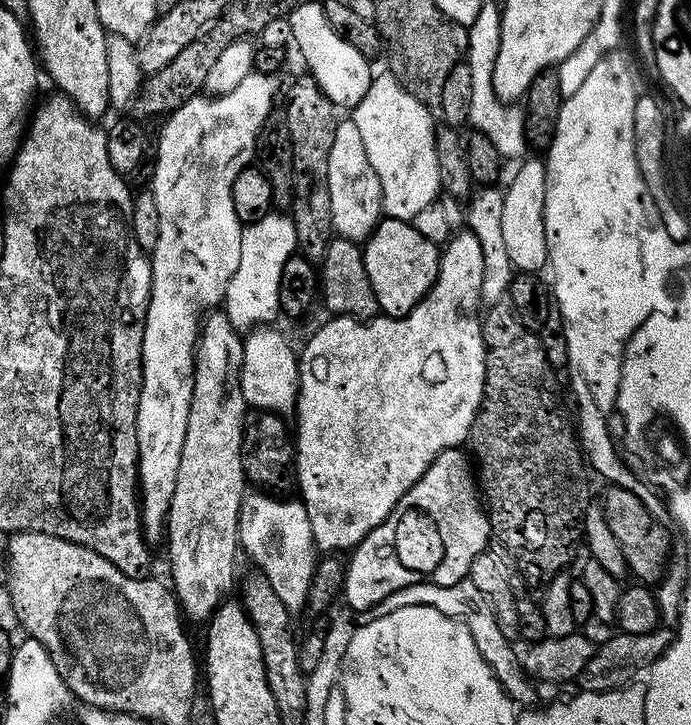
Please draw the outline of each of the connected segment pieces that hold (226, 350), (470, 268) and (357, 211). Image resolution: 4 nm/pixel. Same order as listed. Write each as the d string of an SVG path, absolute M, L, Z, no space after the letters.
M223 310L207 313L196 342L194 394L166 521L168 560L172 563L170 587L189 621L211 620L212 613L229 595L228 587L236 572L239 512L246 495L240 453L246 415L240 389L243 357L241 333L229 322L228 315Z
M465 235L464 244L449 243L443 249L440 258L440 272L436 275L436 284L420 301L412 307L406 316L377 315L370 320L355 320L352 316L328 318L328 321L313 334L299 353L300 391L298 403L294 409L294 443L296 445L296 483L298 496L309 514L310 528L313 530L313 542L324 554L340 554L351 550L363 542L366 534L374 530L394 510L394 506L426 474L430 462L438 458L448 448L460 448L469 439L476 411L480 409L484 393L484 375L486 374L486 354L484 353L484 335L480 329L481 321L472 315L476 307L481 307L480 291L483 282L482 246L475 236Z
M348 118L337 123L334 142L328 158L328 185L330 186L330 214L332 231L341 240L367 241L384 212L382 186L378 174L370 164L362 136L355 122Z

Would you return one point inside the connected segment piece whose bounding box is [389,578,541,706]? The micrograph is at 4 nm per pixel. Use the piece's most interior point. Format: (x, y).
(464, 601)

